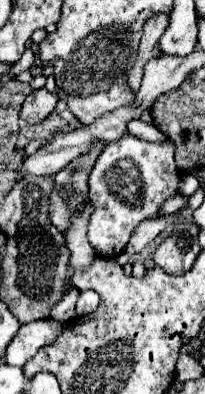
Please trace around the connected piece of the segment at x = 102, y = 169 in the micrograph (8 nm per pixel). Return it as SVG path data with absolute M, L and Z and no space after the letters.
M122 135L118 141L112 141L100 153L90 179L90 203L94 213L88 223L88 243L100 257L118 257L136 225L146 219L156 219L158 207L176 195L180 181L178 167L174 163L174 143L148 143L134 135Z

